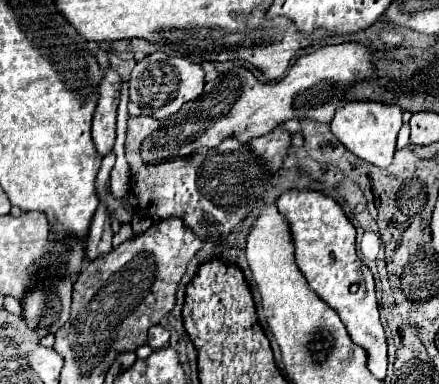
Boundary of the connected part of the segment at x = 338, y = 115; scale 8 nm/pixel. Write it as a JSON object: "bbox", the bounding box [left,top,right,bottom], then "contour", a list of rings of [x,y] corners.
{"bbox":[330,101,402,167],"contour":[[[376,101],[346,103],[344,107],[336,109],[334,119],[330,121],[330,129],[338,137],[338,141],[348,151],[352,151],[360,159],[364,159],[376,167],[388,167],[392,163],[400,127],[402,127],[402,109],[396,105],[384,105],[384,103],[376,103]]]}

